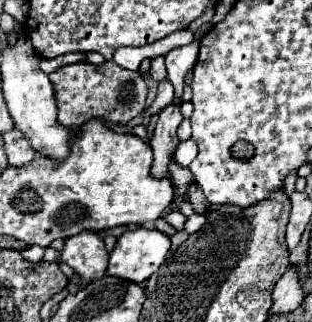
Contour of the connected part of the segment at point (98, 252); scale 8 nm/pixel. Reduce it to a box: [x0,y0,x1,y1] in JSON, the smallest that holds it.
[61,233,109,283]

